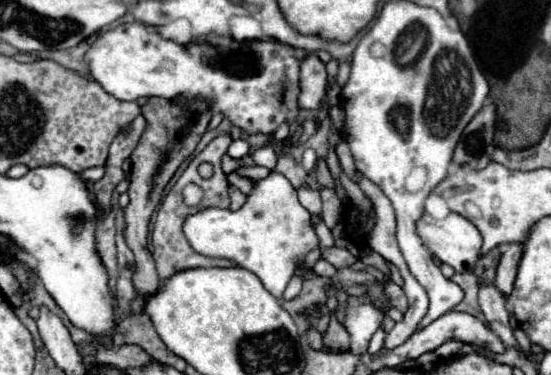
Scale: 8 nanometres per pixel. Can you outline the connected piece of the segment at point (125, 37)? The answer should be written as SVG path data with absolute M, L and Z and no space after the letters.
M123 23L123 25L117 25L115 29L109 29L109 31L105 31L103 35L99 35L99 37L89 45L89 49L87 49L83 61L85 61L85 65L89 67L91 79L97 81L107 93L111 93L113 97L117 97L117 99L121 99L121 101L137 101L139 97L151 97L151 95L165 97L165 99L173 99L173 97L177 97L177 95L187 95L187 99L195 99L195 97L197 97L197 99L207 99L207 103L211 103L213 109L219 109L223 115L227 115L227 117L231 119L233 125L245 129L247 133L265 133L265 135L271 135L271 133L275 133L275 129L277 129L283 121L289 121L289 123L291 123L291 121L297 117L297 113L299 113L299 107L295 107L297 95L299 95L299 79L297 79L299 73L293 73L293 67L291 67L293 61L287 63L287 59L295 59L295 57L293 57L293 49L287 47L287 45L283 45L283 43L277 43L277 41L253 41L253 43L245 43L245 41L235 41L235 39L221 39L221 67L219 67L219 49L217 49L213 43L209 43L209 39L205 39L205 45L203 45L201 41L195 41L195 43L189 43L189 47L185 47L185 45L173 43L173 41L169 41L169 39L163 39L159 33L149 31L149 29L147 29L145 25L141 25L141 23Z

